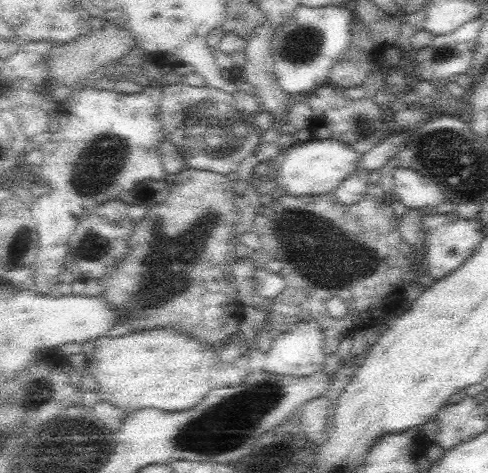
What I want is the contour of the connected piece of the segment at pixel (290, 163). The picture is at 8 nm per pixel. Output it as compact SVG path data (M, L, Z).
M314 139L306 142L294 143L285 148L284 156L280 158L264 178L276 179L274 193L283 193L291 196L323 196L332 192L342 181L352 175L352 171L358 167L362 155L350 145L334 139Z

